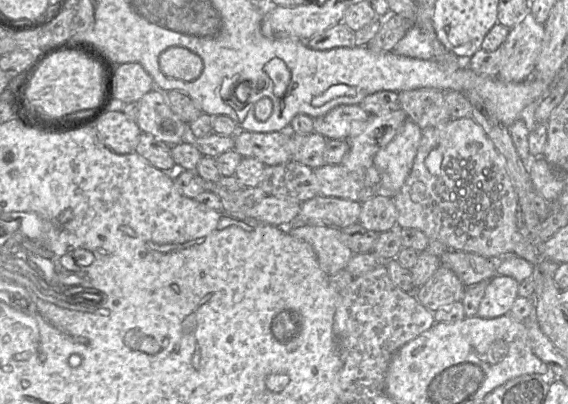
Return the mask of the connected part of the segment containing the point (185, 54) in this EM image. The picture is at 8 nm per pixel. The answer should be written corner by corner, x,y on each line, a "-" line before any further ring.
172,46
159,56
161,72
168,78
184,82
195,81
203,71
202,59
181,46

